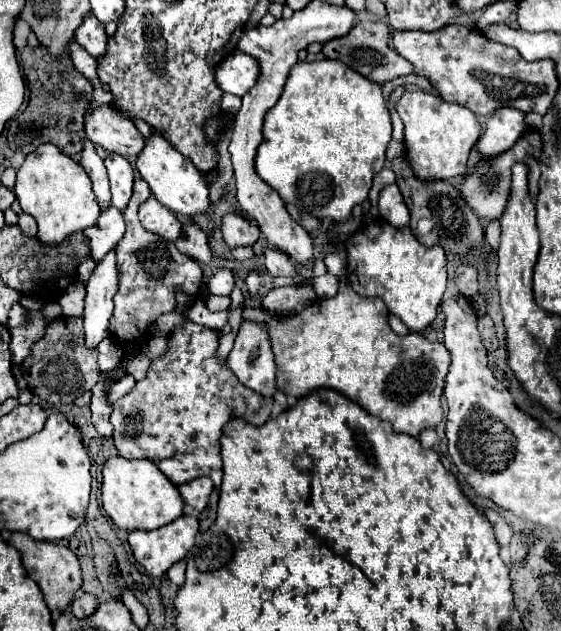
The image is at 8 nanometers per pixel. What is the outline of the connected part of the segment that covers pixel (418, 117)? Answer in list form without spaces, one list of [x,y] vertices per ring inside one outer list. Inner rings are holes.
[[[405,91],[397,113],[405,125],[405,157],[423,181],[445,181],[461,177],[467,169],[467,157],[479,139],[481,125],[477,117],[457,103],[447,103],[441,97],[425,91]]]

